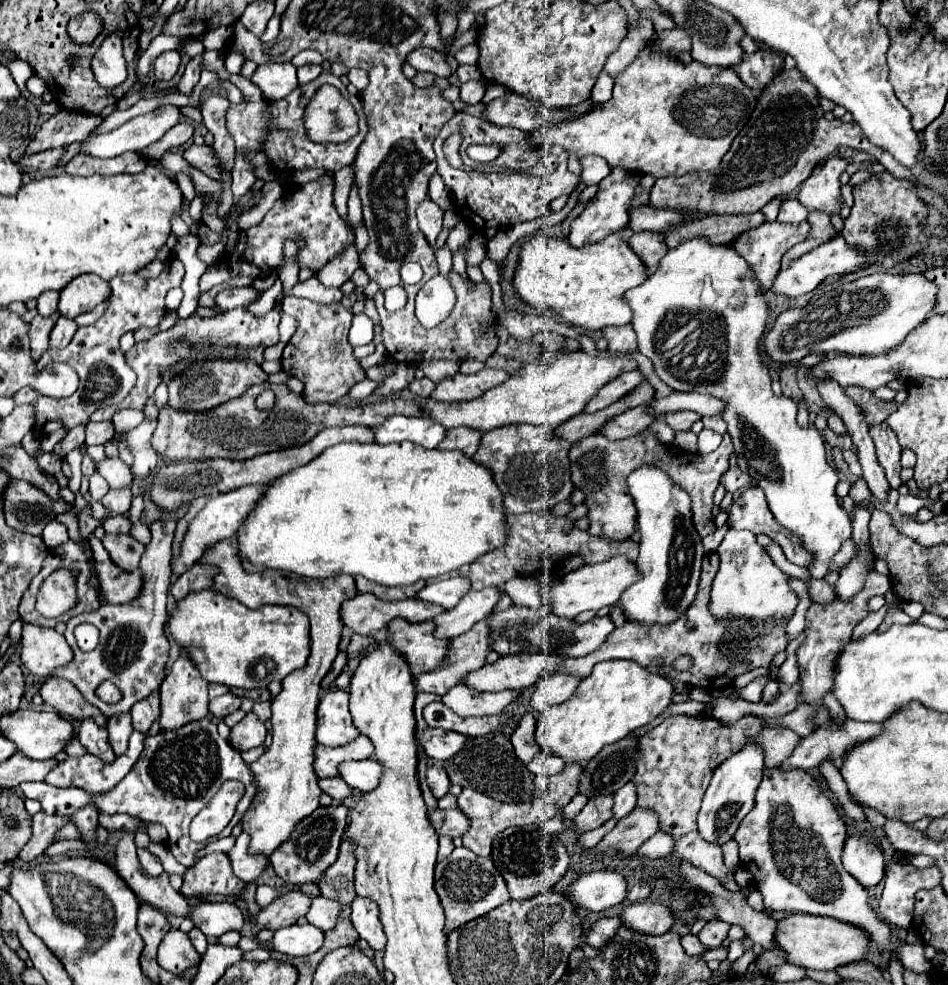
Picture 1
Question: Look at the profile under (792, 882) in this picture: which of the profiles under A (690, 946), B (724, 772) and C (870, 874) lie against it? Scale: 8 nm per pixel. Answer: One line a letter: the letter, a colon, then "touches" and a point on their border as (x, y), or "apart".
A: apart
B: touches (752, 805)
C: touches (846, 869)

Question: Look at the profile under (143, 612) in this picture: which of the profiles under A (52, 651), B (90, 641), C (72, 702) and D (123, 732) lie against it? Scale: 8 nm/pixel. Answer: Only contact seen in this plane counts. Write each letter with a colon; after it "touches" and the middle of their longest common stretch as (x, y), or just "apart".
A: touches (72, 657)
B: touches (76, 639)
C: touches (82, 694)
D: touches (118, 713)

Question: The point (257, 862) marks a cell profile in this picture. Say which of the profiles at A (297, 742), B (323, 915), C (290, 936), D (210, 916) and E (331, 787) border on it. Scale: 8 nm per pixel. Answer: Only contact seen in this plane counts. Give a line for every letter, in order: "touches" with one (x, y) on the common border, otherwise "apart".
A: touches (249, 846)
B: apart
C: apart
D: apart
E: apart

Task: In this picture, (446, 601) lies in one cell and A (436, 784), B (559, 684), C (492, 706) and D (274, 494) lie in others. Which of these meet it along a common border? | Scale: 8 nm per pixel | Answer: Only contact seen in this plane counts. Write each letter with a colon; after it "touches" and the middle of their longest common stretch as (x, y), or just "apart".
A: apart
B: apart
C: apart
D: touches (436, 578)

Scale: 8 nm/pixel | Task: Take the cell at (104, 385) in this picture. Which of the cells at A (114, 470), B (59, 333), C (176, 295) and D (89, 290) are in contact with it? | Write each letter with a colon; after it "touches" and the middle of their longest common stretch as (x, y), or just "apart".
A: apart
B: touches (70, 341)
C: touches (166, 295)
D: touches (110, 291)

